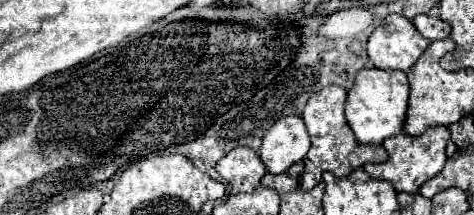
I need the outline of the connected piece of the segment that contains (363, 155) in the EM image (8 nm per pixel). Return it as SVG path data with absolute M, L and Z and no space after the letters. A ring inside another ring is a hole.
M329 85L323 91L315 93L303 109L301 117L303 117L309 137L311 137L311 149L303 159L303 163L305 163L305 171L301 177L303 189L313 189L317 183L321 183L321 173L325 173L325 171L331 171L335 177L345 177L365 163L383 163L389 157L383 145L365 145L365 143L357 141L357 137L353 135L353 131L347 125L347 119L343 115L345 99L347 99L347 91L343 87Z

